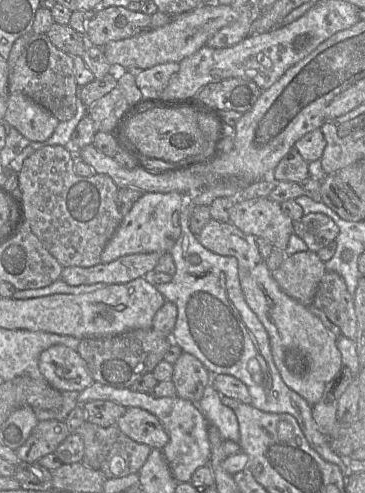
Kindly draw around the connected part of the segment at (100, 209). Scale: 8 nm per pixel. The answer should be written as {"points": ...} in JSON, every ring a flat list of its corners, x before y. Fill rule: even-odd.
{"points":[[44,146,25,159,18,179,26,219,44,247,64,268,88,268,101,263,101,253,123,216,117,207,119,187,106,175,76,175,75,158,71,147]]}

